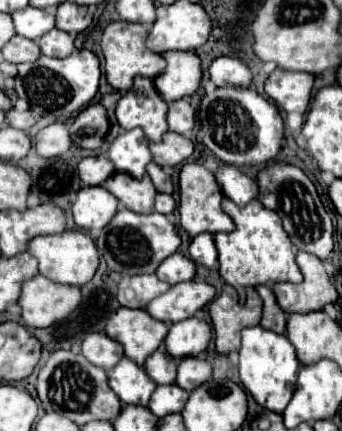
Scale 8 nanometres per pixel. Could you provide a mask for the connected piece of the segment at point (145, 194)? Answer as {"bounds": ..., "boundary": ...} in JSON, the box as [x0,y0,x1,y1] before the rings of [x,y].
{"bounds":[104,173,158,213],"boundary":[[[114,173],[108,177],[104,187],[120,199],[120,203],[134,213],[150,213],[154,211],[154,195],[158,193],[152,185],[152,179],[144,175],[136,179],[126,173]]]}

